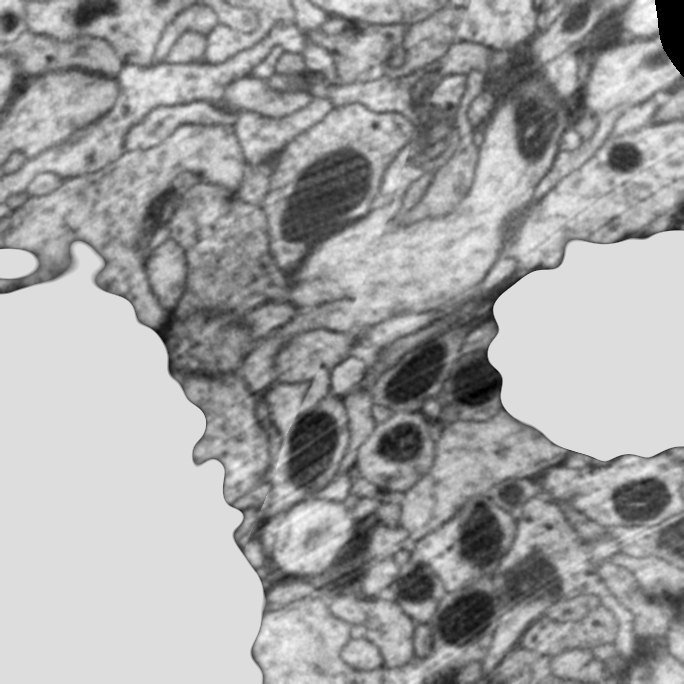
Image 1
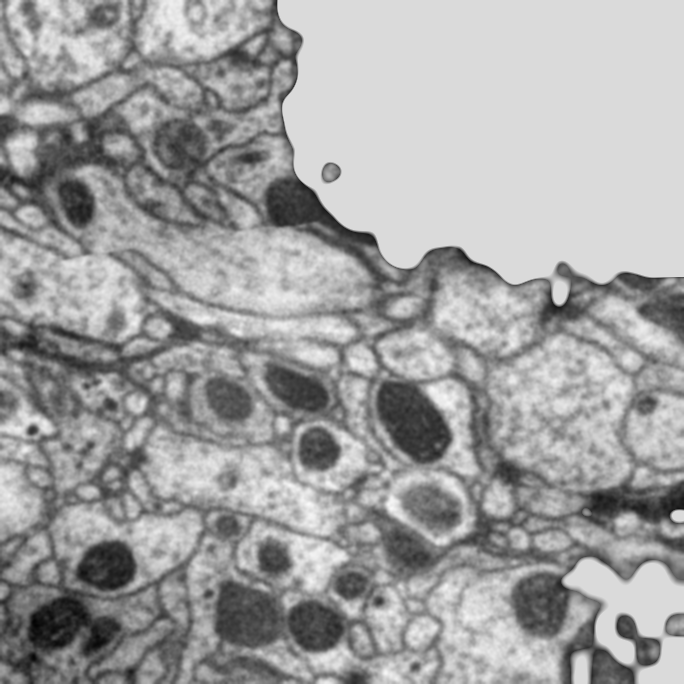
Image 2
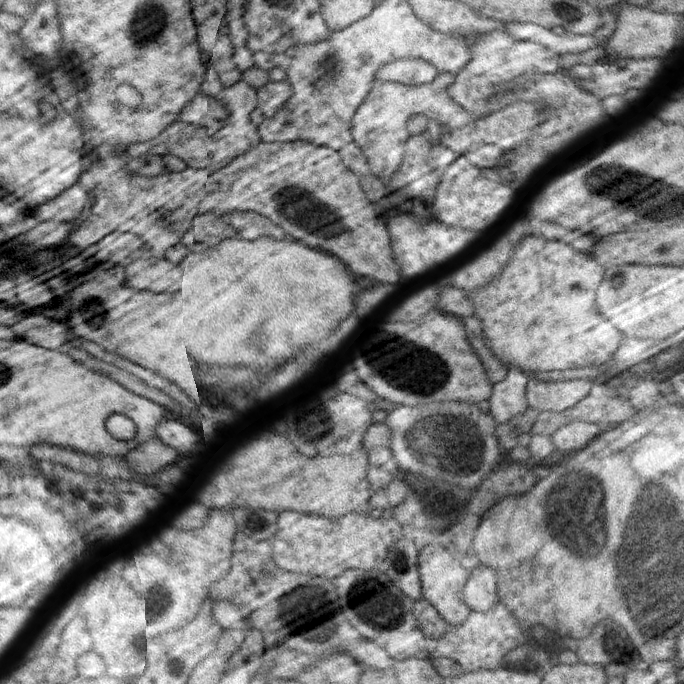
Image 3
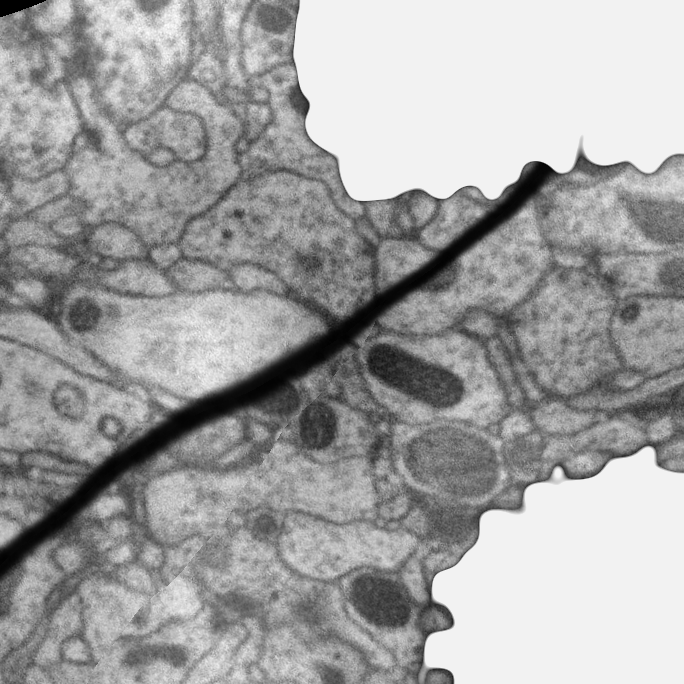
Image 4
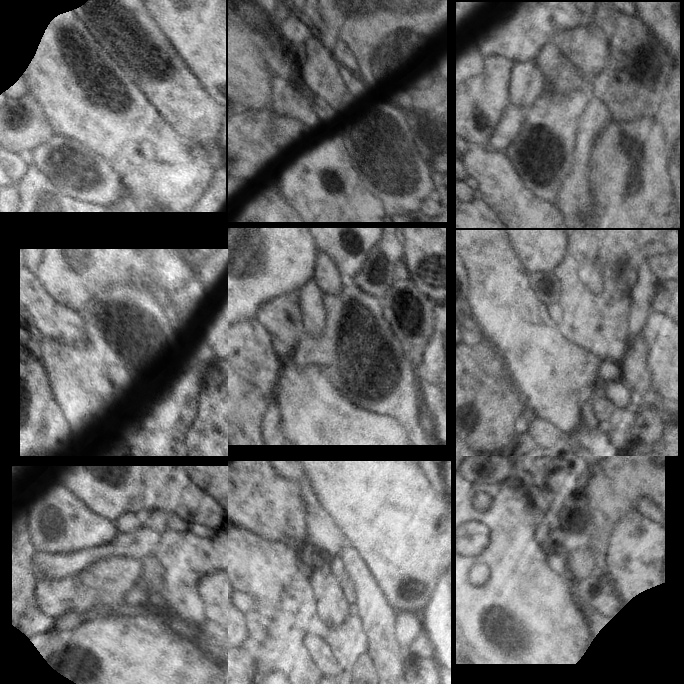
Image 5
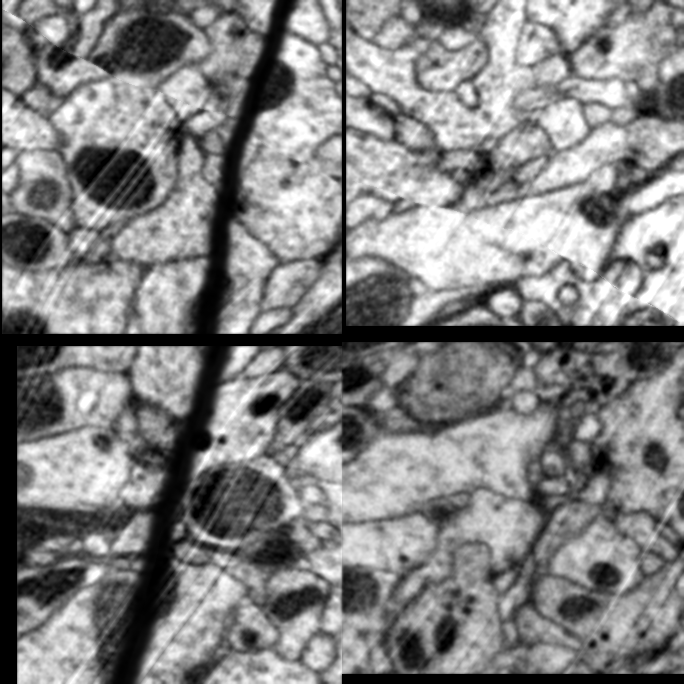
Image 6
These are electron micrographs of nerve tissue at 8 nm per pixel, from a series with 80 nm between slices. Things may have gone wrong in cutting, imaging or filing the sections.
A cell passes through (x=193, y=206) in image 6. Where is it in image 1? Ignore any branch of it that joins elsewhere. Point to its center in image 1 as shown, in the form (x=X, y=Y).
(x=166, y=265)

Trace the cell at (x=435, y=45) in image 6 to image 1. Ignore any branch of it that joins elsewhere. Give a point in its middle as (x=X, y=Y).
(x=360, y=56)

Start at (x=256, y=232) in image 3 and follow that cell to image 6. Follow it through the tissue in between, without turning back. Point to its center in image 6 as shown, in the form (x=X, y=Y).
(x=367, y=207)

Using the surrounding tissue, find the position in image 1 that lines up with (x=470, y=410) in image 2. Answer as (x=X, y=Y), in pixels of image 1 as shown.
(x=266, y=429)

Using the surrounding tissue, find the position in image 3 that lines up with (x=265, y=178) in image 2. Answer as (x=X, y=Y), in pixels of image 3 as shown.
(x=255, y=185)

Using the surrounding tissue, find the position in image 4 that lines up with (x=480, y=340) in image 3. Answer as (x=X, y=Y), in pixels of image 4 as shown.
(x=491, y=359)

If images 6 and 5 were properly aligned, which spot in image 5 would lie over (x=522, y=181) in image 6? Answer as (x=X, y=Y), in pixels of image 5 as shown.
(x=348, y=564)

